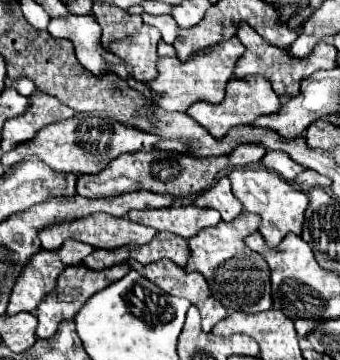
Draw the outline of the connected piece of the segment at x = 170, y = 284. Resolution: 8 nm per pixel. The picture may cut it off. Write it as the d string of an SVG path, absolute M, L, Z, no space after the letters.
M133 261L131 265L137 273L159 285L165 293L175 297L189 299L201 313L203 319L203 331L211 331L215 323L225 319L227 311L215 297L211 297L211 289L207 281L199 273L187 273L183 267L175 265L173 261L157 261L149 265L141 265Z

